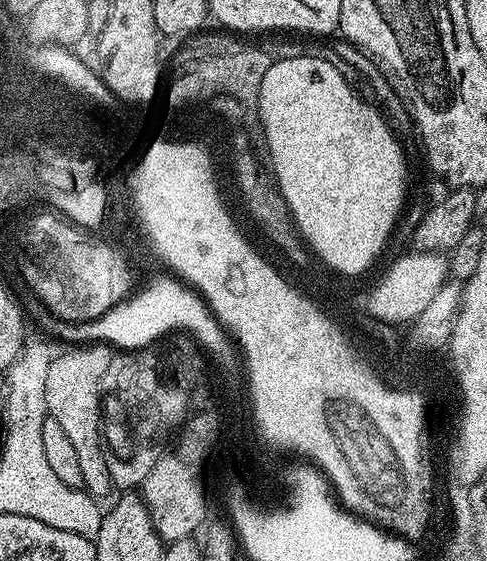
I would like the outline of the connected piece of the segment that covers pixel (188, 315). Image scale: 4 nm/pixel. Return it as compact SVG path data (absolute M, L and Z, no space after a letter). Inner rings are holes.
M151 279L144 284L144 287L142 291L134 290L120 303L116 303L111 311L96 316L93 320L87 320L89 327L61 327L61 322L53 323L53 319L45 319L45 315L37 315L32 322L46 336L62 344L65 342L65 345L107 343L114 349L124 349L130 353L138 349L152 348L154 346L152 343L156 339L163 338L168 331L188 333L207 356L208 362L210 364L213 362L222 376L226 375L229 371L229 363L233 363L233 355L229 355L229 344L233 340L229 332L217 322L217 316L209 310L209 304L194 298L184 282L177 287L177 291L173 291L169 283L155 283ZM117 319L126 319L129 323L117 323Z

